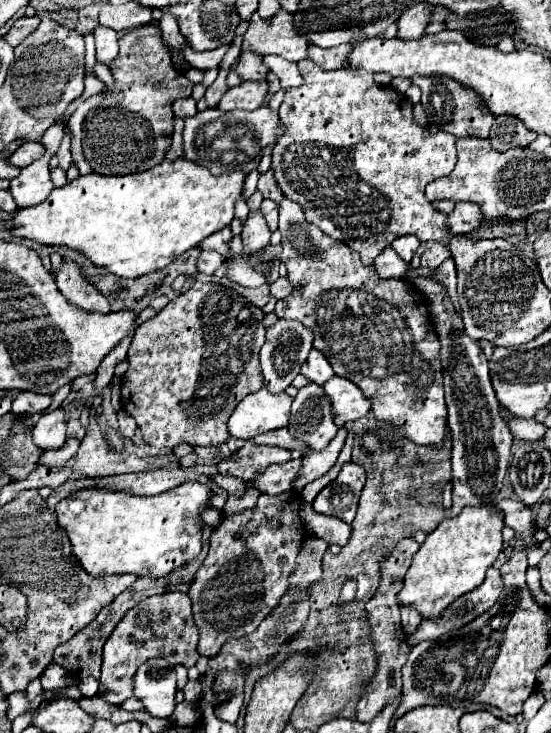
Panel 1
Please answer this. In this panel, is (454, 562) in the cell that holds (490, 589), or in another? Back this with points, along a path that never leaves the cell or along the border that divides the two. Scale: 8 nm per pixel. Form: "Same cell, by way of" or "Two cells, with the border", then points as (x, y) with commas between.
Two cells, with the border (436, 617), (443, 616), (444, 611), (458, 597), (464, 596), (466, 593), (472, 592), (476, 587), (482, 585), (485, 581), (487, 570), (493, 567)

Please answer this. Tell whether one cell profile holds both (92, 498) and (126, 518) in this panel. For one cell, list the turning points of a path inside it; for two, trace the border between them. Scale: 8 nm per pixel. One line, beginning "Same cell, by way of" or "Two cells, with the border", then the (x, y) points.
Same cell, by way of (105, 509)

